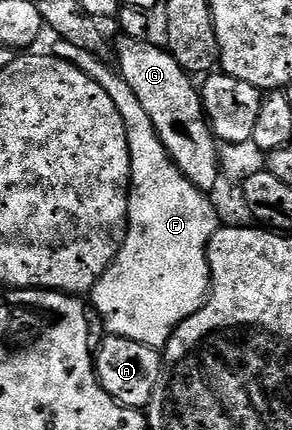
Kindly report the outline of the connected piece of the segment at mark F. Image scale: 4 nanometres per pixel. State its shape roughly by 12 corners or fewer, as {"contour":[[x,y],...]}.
{"contour":[[53,56],[116,103],[130,211],[94,284],[105,332],[161,350],[210,291],[209,196],[113,64]]}

